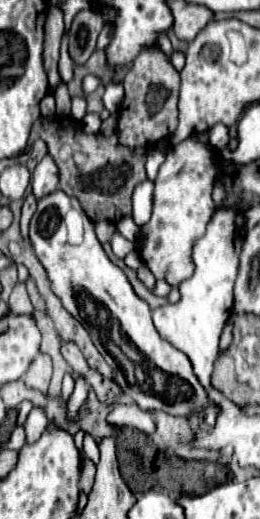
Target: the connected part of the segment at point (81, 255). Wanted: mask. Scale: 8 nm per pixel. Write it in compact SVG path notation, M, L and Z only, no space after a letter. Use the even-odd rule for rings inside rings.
M56 190L54 194L48 194L46 198L38 200L38 210L32 216L30 222L30 242L34 246L34 252L38 256L38 260L42 262L42 266L48 272L48 278L52 282L52 290L54 294L62 300L64 308L78 320L82 322L92 336L92 342L96 344L96 348L100 350L100 354L104 356L104 360L114 368L116 372L116 382L120 384L120 388L124 390L124 394L128 394L142 410L162 410L174 416L184 416L184 418L200 418L206 426L214 426L216 424L216 416L220 414L218 404L212 400L206 392L206 388L200 384L200 380L194 374L192 362L190 358L186 358L186 354L182 354L180 350L176 350L168 340L164 340L160 336L160 332L156 330L154 322L152 322L152 314L150 314L150 306L138 298L126 278L126 274L110 262L110 258L106 256L104 248L100 246L96 234L94 234L94 224L84 216L84 238L80 244L70 244L68 242L68 232L66 232L66 224L64 224L64 216L70 210L80 210L80 204L76 198L66 196L62 190ZM106 322L114 322L120 326L120 330L126 334L126 338L138 348L140 354L144 354L156 368L160 368L162 372L166 372L168 376L176 376L184 382L188 382L194 390L194 396L190 400L176 400L174 404L164 402L160 396L156 396L154 392L146 392L146 390L132 390L132 386L126 380L126 372L124 366L120 366L116 362L116 358L108 352L100 332L104 328Z

